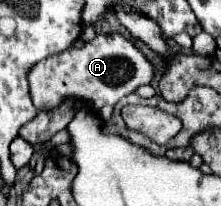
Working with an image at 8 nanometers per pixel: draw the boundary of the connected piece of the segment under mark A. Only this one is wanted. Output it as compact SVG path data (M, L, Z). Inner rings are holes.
M117 32L97 34L93 40L81 46L73 44L61 54L53 54L33 66L29 72L31 98L37 110L53 110L63 100L87 100L93 110L101 110L105 104L115 106L123 96L137 90L141 84L149 84L153 78L153 66L135 48L135 44Z

